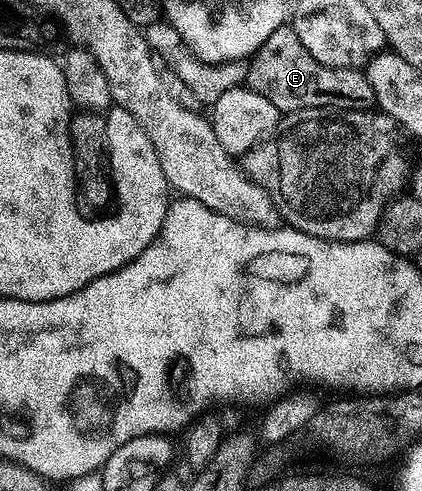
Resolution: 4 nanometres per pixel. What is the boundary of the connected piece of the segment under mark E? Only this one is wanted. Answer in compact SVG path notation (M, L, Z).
M290 25L274 29L248 65L246 86L254 93L262 93L281 113L307 107L332 107L335 111L370 111L376 107L374 89L363 70L322 65L322 61L310 57L306 45L298 41L298 33Z

